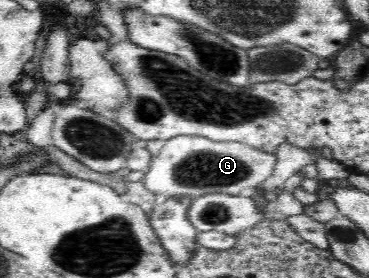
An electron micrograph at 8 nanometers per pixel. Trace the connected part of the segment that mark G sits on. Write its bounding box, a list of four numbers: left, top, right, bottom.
[142,135,275,198]

